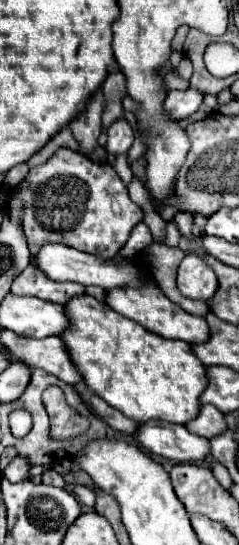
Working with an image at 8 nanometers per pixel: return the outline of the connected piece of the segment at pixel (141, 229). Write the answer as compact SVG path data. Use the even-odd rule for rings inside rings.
M140 222L140 224L136 224L134 226L134 230L132 230L132 234L130 234L130 238L128 238L128 242L124 244L124 256L132 256L134 252L138 254L138 252L142 252L146 246L150 246L152 244L152 236L150 236L150 230L148 230L148 226L144 224L144 222Z

